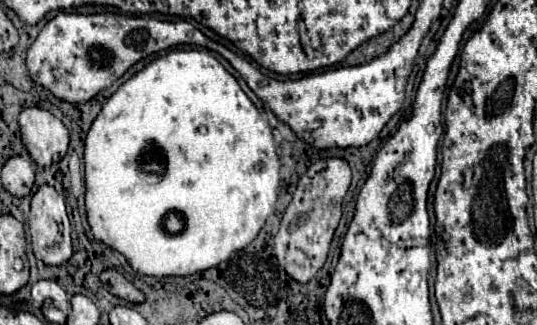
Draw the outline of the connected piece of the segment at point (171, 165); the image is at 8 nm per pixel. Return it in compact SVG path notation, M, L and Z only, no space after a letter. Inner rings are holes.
M175 49L169 51L149 65L145 65L139 73L135 73L131 79L127 79L101 107L99 115L95 117L84 146L84 177L85 177L85 207L87 207L87 221L91 227L91 233L95 239L103 241L113 251L119 251L127 263L133 267L133 271L141 275L151 277L179 277L179 275L193 275L207 271L211 267L217 267L219 263L227 261L231 253L247 247L265 225L267 217L275 209L277 201L277 189L279 189L279 157L277 157L277 145L271 133L269 123L259 115L253 101L245 95L245 91L239 87L237 79L209 53L197 51L197 49ZM159 159L165 159L163 173L159 173L157 183L145 185L145 171L143 165Z

